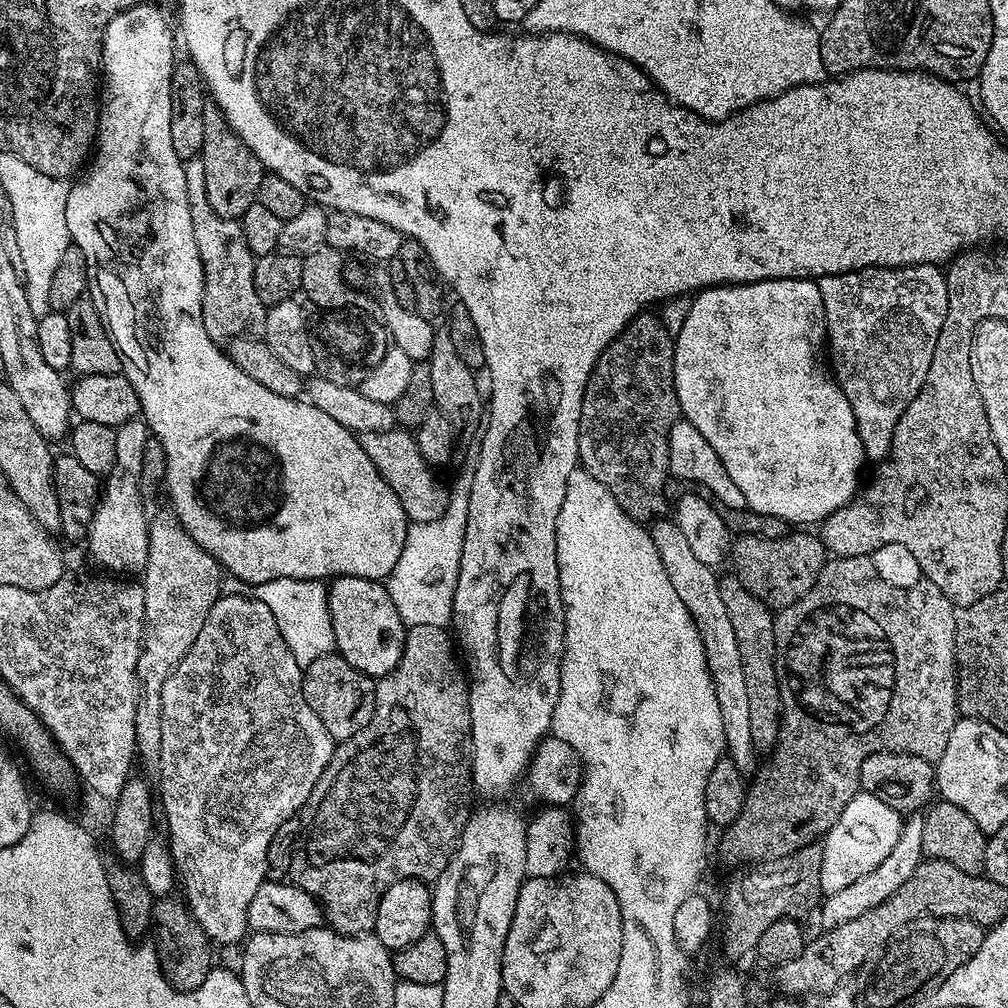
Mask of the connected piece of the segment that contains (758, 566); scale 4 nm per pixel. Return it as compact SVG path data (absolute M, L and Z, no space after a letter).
M796 530L782 538L737 535L730 544L730 564L732 560L732 568L736 571L733 572L735 580L742 582L742 586L746 586L746 590L750 590L750 594L754 594L754 598L758 598L767 608L779 610L794 606L794 602L798 602L814 587L818 574L826 563L824 543L819 535L812 533L811 536L808 532L811 531Z

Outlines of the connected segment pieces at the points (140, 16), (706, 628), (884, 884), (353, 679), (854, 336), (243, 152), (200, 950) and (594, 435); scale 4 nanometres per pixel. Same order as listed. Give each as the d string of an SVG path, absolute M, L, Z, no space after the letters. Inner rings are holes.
M138 2L133 8L117 14L108 23L102 41L102 103L98 108L100 122L94 155L91 157L90 167L75 181L77 184L73 183L69 187L66 200L66 220L71 243L82 250L82 254L94 269L94 288L100 291L102 315L108 325L108 333L112 335L112 341L116 343L116 349L122 357L122 374L134 386L140 399L142 419L155 443L160 445L162 465L164 464L164 488L168 491L169 502L172 503L170 511L176 517L176 521L190 534L190 538L194 538L194 542L198 542L202 550L211 554L227 575L229 572L230 575L245 580L249 586L265 584L271 580L323 581L324 576L357 576L367 580L383 581L392 572L394 562L402 552L410 521L402 510L402 502L398 502L398 494L390 490L386 478L382 478L374 462L370 462L370 454L362 450L357 433L334 422L330 414L318 410L318 406L314 406L307 399L283 397L282 394L268 390L261 382L244 373L233 362L229 353L221 345L213 342L210 334L206 334L206 326L202 322L204 271L198 254L198 242L194 242L194 226L190 222L190 202L186 198L185 161L180 160L178 154L174 154L174 141L170 138L170 78L173 67L172 32L168 29L167 18L154 5Z
M675 519L658 521L650 528L650 535L654 550L658 550L658 558L666 570L666 578L670 578L670 586L674 586L678 598L682 598L682 606L686 606L698 630L698 638L702 640L706 666L714 682L714 694L718 694L718 708L722 710L727 759L732 760L740 772L755 773L758 767L758 746L750 734L750 702L746 695L746 678L742 678L742 654L738 654L734 626L730 623L730 614L726 614L726 605L722 602L720 580L712 573L715 572L713 565L701 562L694 555L694 550L690 550L690 545L686 543L682 530L678 530Z
M909 815L903 821L898 842L894 842L894 850L890 850L890 854L886 854L886 858L882 858L882 862L878 862L878 866L874 866L870 874L864 874L858 882L846 886L846 890L829 892L823 897L818 913L820 912L820 920L825 929L842 926L844 922L850 922L854 918L862 918L862 914L886 902L886 898L890 898L890 894L894 894L894 890L898 890L898 886L902 886L902 882L906 882L906 878L914 874L914 870L922 862L923 825L923 815Z
M333 650L322 658L314 658L310 666L303 668L302 675L302 694L310 710L322 718L322 726L326 726L333 741L339 742L358 734L358 730L362 730L370 718L374 718L376 680L354 670L354 666L350 666L350 662L346 662L339 652Z
M914 264L907 268L862 268L859 272L839 272L833 276L819 277L826 352L830 357L830 371L846 394L850 410L854 410L858 438L869 461L879 462L889 455L892 431L898 418L914 402L922 382L926 382L926 370L930 370L930 358L934 358L934 342L938 342L938 330L942 330L942 318L946 318L948 281L945 273L934 264Z
M211 102L205 103L204 106L202 150L198 158L202 162L202 170L206 170L206 198L214 210L214 214L218 214L222 218L240 220L246 214L246 210L250 210L250 206L257 203L266 169L259 158L238 138L238 134L226 122L226 118L220 113L219 108Z
M175 895L161 896L153 903L154 936L156 932L154 947L158 967L164 971L166 979L178 992L193 992L198 986L202 986L202 982L206 982L206 974L214 967L214 948L202 926L192 917L189 905L183 899L176 899Z
M645 310L640 315L635 316L628 327L624 329L623 334L616 340L611 340L604 353L598 358L598 362L586 382L584 401L580 411L580 425L578 426L579 463L582 465L583 471L589 472L594 478L598 478L598 482L602 482L602 486L606 486L606 490L622 505L624 511L636 518L648 516L660 508L660 491L664 488L664 479L669 479L670 476L668 470L668 431L676 424L680 416L680 403L676 397L676 387L674 386L674 354L676 353L674 337L663 328L659 315L652 313L651 316L650 313L651 311Z

